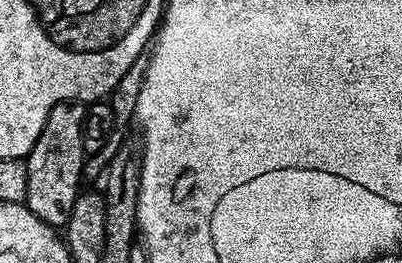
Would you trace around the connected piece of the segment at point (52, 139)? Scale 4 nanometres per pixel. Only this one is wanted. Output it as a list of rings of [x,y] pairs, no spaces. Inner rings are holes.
[[[65,100],[52,106],[40,130],[40,138],[36,138],[32,150],[24,158],[28,170],[25,206],[32,210],[32,214],[36,214],[36,218],[40,218],[56,230],[68,222],[72,206],[76,204],[76,198],[84,184],[82,165],[87,159],[87,154],[82,145],[82,119],[85,113],[86,104],[82,102]]]

